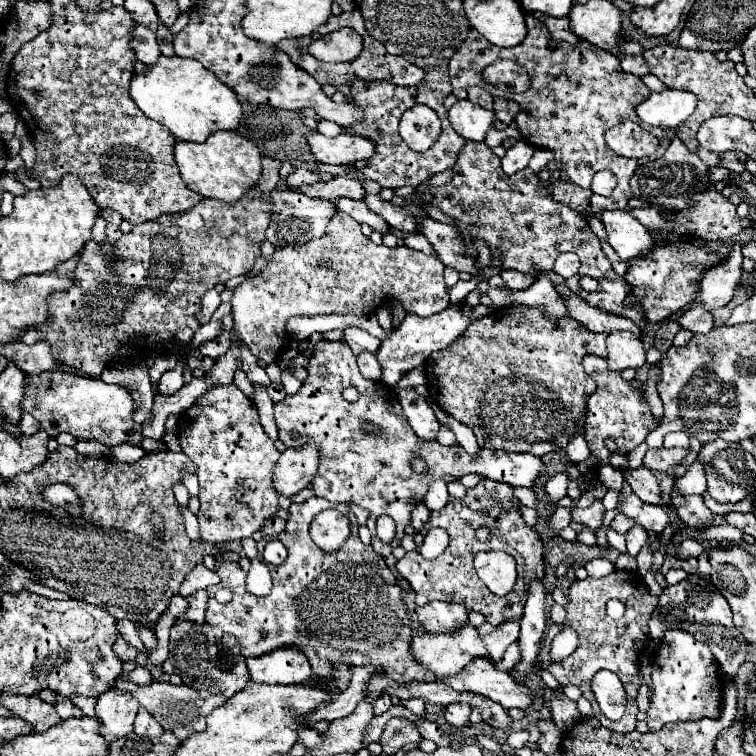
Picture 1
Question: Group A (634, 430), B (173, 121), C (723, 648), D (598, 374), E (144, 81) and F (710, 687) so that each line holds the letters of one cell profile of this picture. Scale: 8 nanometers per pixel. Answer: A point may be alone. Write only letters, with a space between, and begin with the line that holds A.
A D
B E
C
F

